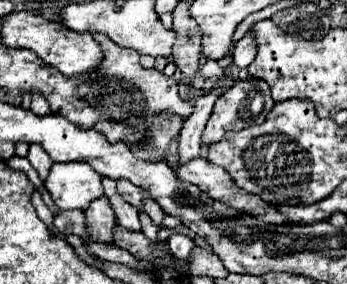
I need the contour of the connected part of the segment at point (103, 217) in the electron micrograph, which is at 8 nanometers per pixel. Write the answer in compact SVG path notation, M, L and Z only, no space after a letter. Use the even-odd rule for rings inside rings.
M107 196L93 200L89 210L85 210L85 216L87 216L87 228L91 238L101 244L113 244L113 228L117 222Z

